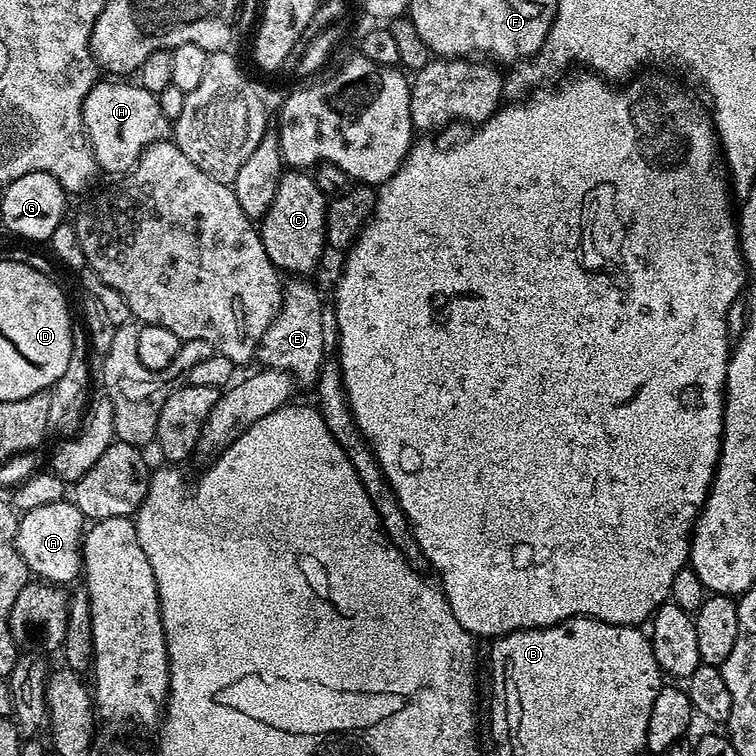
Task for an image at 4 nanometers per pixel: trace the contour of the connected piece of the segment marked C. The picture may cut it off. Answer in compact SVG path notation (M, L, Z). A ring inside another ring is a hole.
M288 170L281 175L278 194L274 194L270 210L266 210L263 220L258 224L262 246L266 246L266 254L270 254L270 262L274 262L277 270L300 278L312 274L308 272L319 266L320 259L326 253L324 227L327 213L328 200L307 171Z

